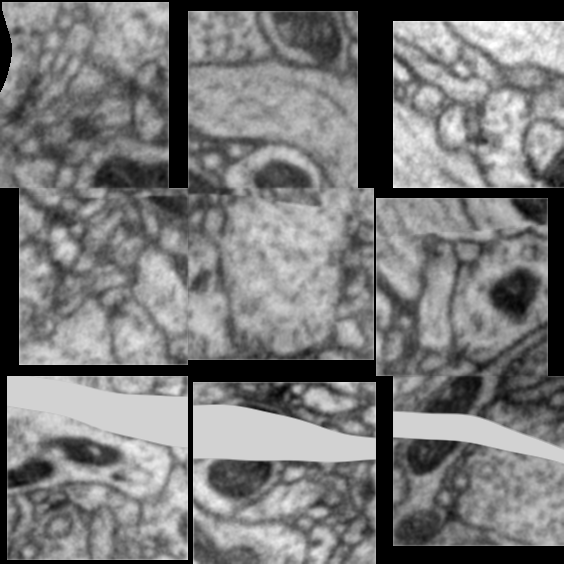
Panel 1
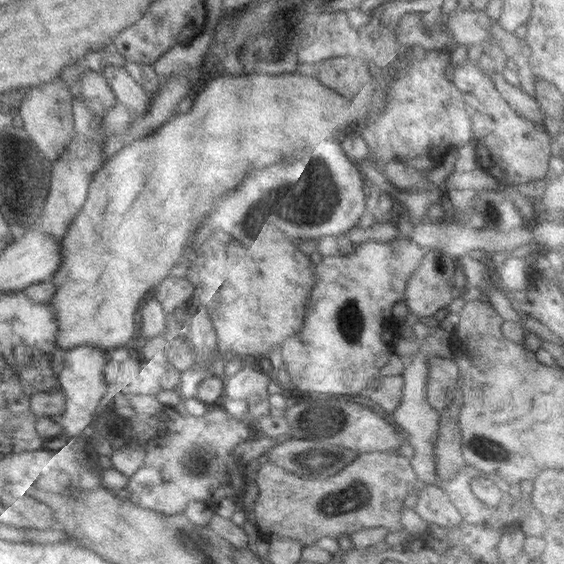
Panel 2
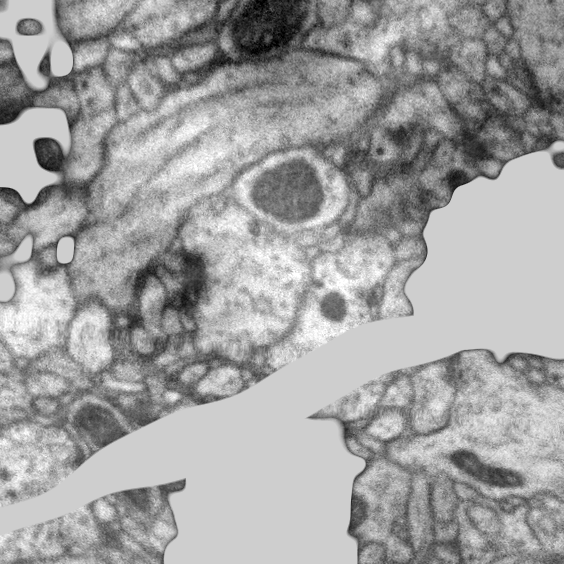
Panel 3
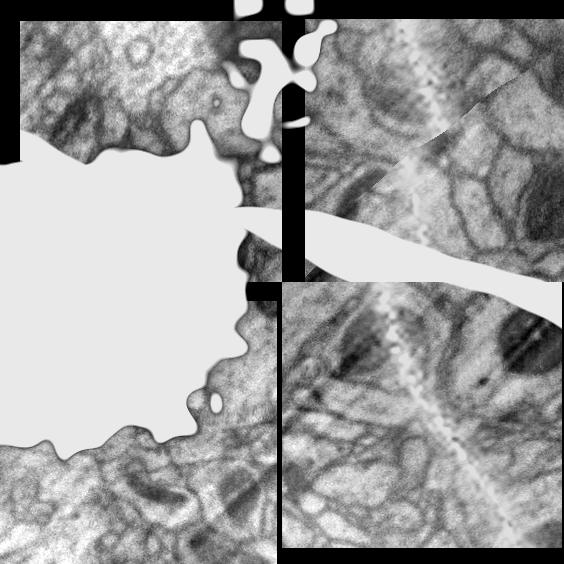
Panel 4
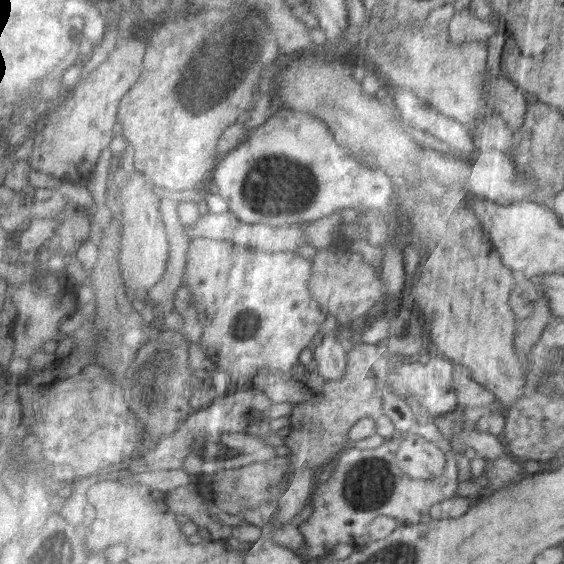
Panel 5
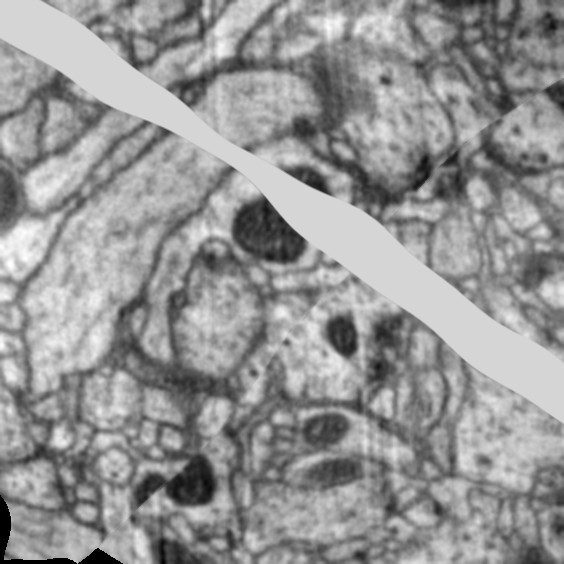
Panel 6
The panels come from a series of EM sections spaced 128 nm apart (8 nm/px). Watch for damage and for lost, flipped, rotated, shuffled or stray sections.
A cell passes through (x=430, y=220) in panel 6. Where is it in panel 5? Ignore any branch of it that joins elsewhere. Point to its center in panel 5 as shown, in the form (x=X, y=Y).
(x=265, y=239)

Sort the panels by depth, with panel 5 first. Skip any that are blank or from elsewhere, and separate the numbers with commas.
5, 6, 2, 3, 1, 4

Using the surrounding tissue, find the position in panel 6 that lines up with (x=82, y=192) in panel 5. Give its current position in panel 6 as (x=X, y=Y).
(x=514, y=181)

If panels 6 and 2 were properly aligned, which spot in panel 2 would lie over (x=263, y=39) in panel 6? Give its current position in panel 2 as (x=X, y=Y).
(x=260, y=49)

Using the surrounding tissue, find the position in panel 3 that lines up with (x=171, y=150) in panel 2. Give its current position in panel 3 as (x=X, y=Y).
(x=177, y=124)

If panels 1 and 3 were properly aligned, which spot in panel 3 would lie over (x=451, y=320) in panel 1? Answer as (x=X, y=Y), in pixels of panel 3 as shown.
(x=73, y=318)

